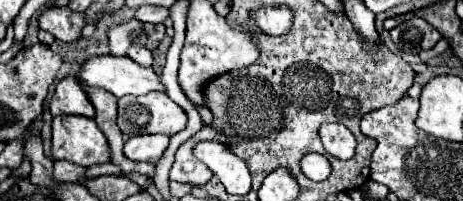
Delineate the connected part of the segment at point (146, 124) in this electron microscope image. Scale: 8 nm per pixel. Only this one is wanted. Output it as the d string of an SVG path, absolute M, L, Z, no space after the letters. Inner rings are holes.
M153 92L145 96L119 98L117 126L127 136L167 134L173 136L187 126L187 116L167 94Z

